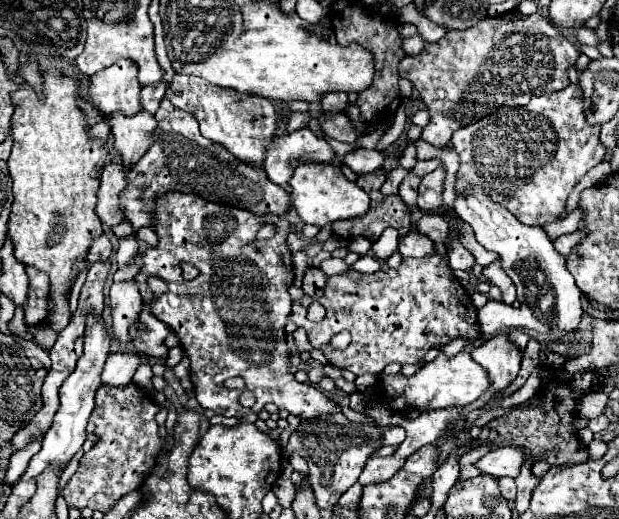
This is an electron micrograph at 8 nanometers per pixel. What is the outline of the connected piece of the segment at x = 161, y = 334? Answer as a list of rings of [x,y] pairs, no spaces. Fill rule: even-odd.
[[[143,303],[139,321],[133,325],[133,329],[129,329],[129,337],[139,353],[145,353],[151,357],[163,357],[167,353],[167,347],[163,345],[163,341],[169,335],[169,331],[171,329],[151,313],[151,305]],[[135,331],[141,331],[141,335],[137,337],[137,343],[135,343]]]

